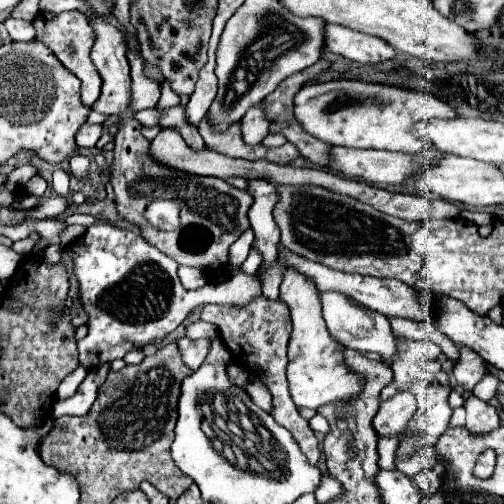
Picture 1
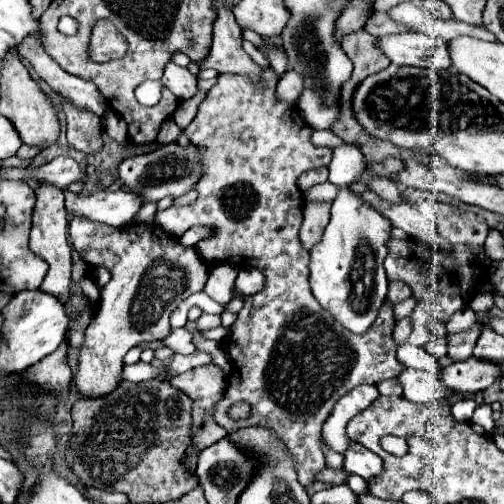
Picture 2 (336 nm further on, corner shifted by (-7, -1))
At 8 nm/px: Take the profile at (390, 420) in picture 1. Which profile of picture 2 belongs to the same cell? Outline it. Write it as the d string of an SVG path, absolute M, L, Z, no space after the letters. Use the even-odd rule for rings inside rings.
M470 357L468 361L444 367L440 371L440 379L452 391L452 395L464 397L488 389L500 377L500 371L502 371L500 365L476 361L476 357Z

